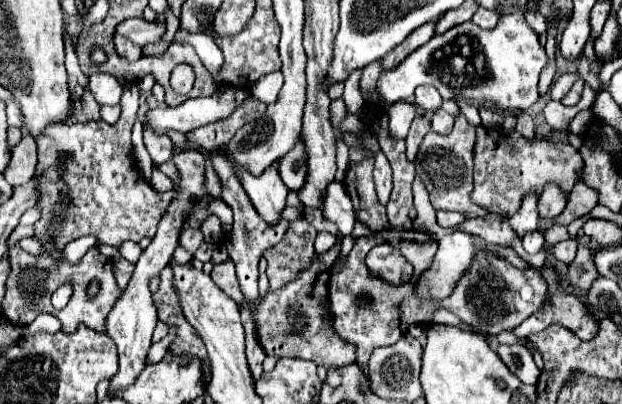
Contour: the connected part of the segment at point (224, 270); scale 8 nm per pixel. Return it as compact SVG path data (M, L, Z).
M232 261L218 265L218 287L220 289L232 289L232 299L236 303L242 303L242 291L240 291L238 279L234 275L234 263Z

